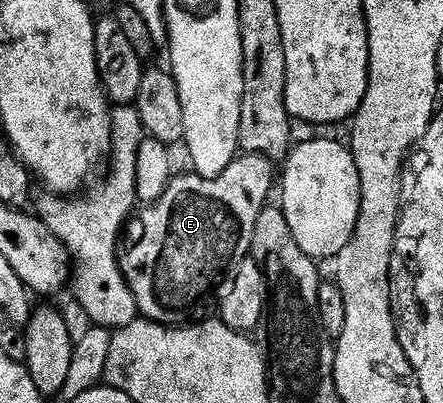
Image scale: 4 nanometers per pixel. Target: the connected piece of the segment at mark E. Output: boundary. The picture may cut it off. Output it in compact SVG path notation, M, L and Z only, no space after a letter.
M242 153L218 178L174 177L159 201L142 209L145 211L141 218L134 217L128 223L119 242L119 257L140 317L161 326L184 326L190 321L189 313L216 286L224 287L232 279L235 271L250 257L255 224L270 201L273 166L274 163L261 154Z

